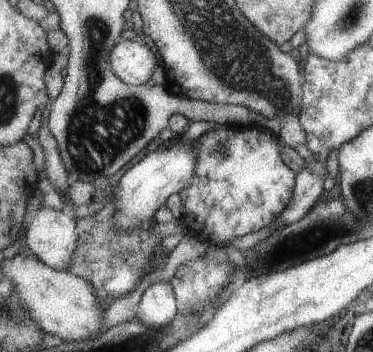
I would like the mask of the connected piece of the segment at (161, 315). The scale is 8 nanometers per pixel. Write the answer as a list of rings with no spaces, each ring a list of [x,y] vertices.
[[[152,282],[144,289],[137,304],[136,321],[156,331],[166,325],[177,313],[177,303],[170,282]]]

